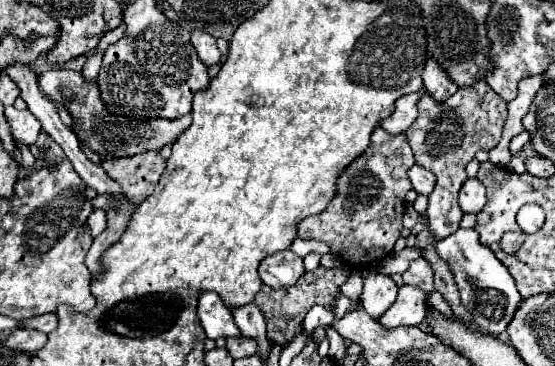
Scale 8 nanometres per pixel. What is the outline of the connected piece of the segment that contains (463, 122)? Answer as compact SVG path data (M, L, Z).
M477 80L469 88L457 90L449 100L435 102L427 92L419 100L419 116L407 128L405 136L409 146L413 148L415 160L419 166L431 170L437 176L437 184L433 194L429 196L429 232L435 238L435 244L445 236L451 236L459 230L459 222L463 212L457 204L457 194L463 182L467 180L465 166L475 158L475 152L489 152L501 140L501 128L507 118L507 102L497 96L485 80Z

